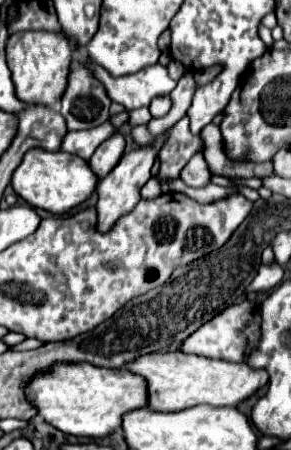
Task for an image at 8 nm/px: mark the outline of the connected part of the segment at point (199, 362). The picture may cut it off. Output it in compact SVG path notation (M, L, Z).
M179 346L169 352L141 354L135 362L127 366L127 370L147 380L149 386L147 408L159 412L179 412L197 404L235 406L237 402L255 394L269 380L263 368L249 368L245 362L227 362L219 358L187 354L179 350Z

